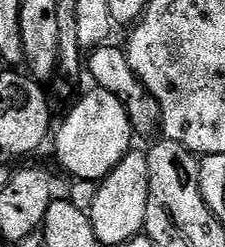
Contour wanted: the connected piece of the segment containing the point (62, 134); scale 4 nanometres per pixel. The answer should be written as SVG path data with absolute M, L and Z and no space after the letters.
M97 87L91 88L91 93L86 93L70 109L70 114L66 117L66 122L62 126L57 126L56 132L52 137L54 149L58 152L58 161L71 173L71 178L79 181L97 181L101 182L103 177L115 169L124 159L126 153L131 152L132 145L130 140L135 140L136 134L130 126L130 116L126 108L108 91Z

